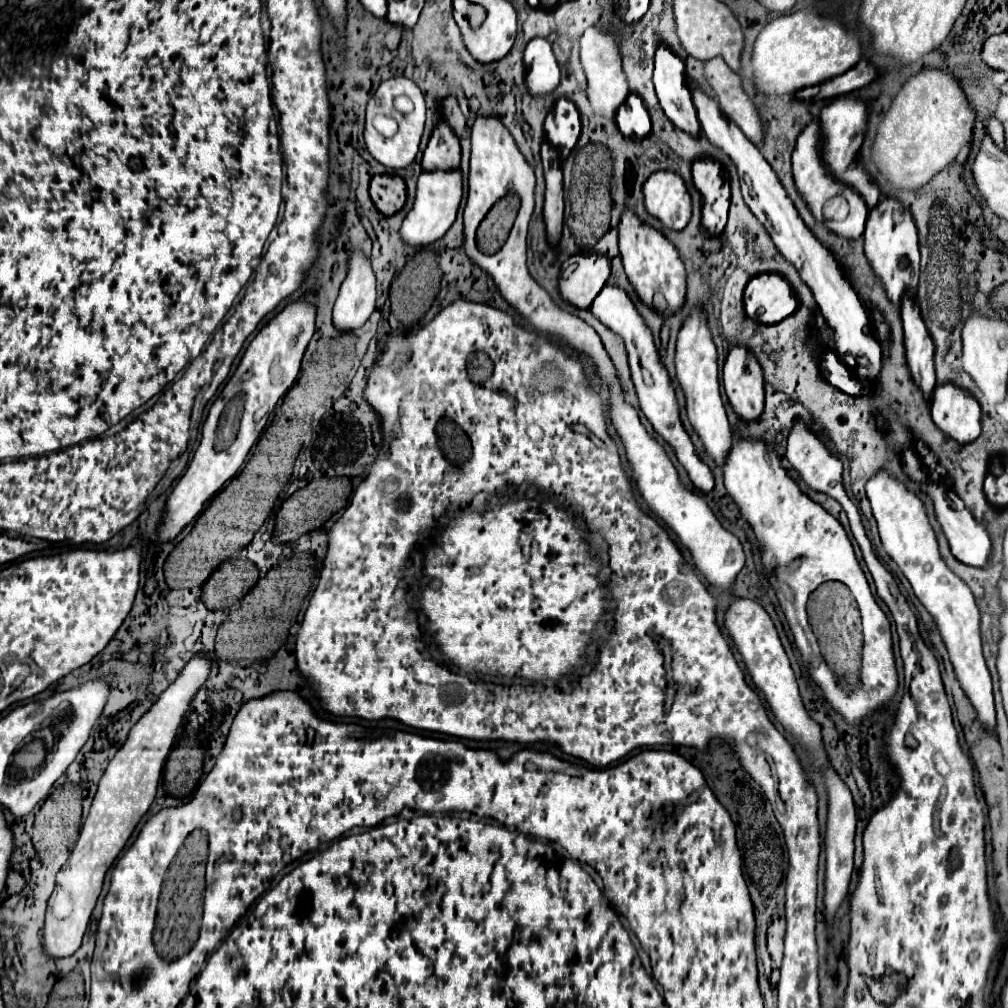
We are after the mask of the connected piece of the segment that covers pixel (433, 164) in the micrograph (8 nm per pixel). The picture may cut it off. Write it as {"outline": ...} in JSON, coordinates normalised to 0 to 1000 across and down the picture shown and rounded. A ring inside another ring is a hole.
{"outline":[[[435,122],[429,130],[425,146],[419,156],[419,166],[431,170],[437,166],[456,166],[456,140],[444,122]]]}

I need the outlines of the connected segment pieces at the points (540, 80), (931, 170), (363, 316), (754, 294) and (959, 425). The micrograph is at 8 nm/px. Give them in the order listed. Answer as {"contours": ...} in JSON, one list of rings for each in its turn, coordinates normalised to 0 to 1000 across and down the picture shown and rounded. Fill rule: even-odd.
{"contours":[[[[530,37],[520,51],[520,63],[524,63],[524,88],[530,96],[538,96],[554,86],[556,82],[556,66],[548,53],[548,45],[538,39]]],[[[917,66],[895,84],[873,122],[865,146],[867,162],[889,186],[903,189],[915,188],[962,142],[966,120],[968,110],[964,110],[952,82],[940,70]]],[[[351,247],[345,255],[343,277],[339,279],[333,303],[331,322],[339,328],[355,326],[369,313],[373,303],[373,275],[367,257],[359,247]]],[[[750,273],[740,285],[738,305],[740,313],[748,309],[746,316],[766,322],[786,313],[794,305],[794,299],[786,293],[782,277],[774,277],[774,273]]],[[[946,380],[929,382],[925,390],[927,420],[950,439],[964,439],[972,432],[974,406],[966,392]]]]}

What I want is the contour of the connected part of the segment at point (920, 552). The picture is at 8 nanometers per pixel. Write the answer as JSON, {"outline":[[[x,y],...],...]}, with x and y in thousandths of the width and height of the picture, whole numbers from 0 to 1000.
{"outline":[[[869,467],[869,471],[861,475],[859,491],[863,495],[865,509],[869,513],[873,535],[877,539],[879,549],[895,564],[897,572],[903,576],[907,584],[907,590],[913,594],[913,598],[921,604],[921,608],[931,618],[931,624],[940,642],[948,672],[954,684],[958,686],[962,697],[966,699],[972,717],[976,717],[976,721],[984,725],[988,719],[984,676],[982,676],[982,666],[974,650],[972,608],[966,598],[966,590],[962,582],[950,570],[946,570],[937,559],[931,547],[929,529],[921,517],[917,499],[911,491],[901,487],[897,479],[893,479],[891,475],[885,475],[885,471],[881,471],[879,467]]]}

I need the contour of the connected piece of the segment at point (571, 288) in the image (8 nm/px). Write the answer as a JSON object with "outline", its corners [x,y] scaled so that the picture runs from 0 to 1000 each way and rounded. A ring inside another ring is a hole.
{"outline":[[[567,253],[556,271],[556,291],[560,299],[571,303],[573,307],[583,307],[595,287],[605,275],[607,261],[601,253]]]}

